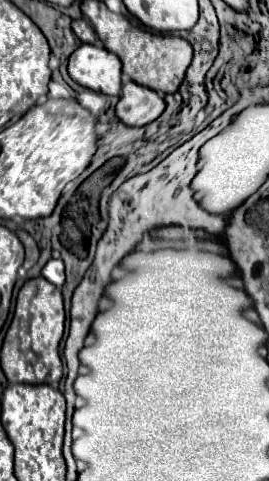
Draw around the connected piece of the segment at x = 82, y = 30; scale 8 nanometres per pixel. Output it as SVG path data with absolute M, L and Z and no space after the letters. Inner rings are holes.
M79 18L79 20L73 20L71 22L71 28L75 32L75 36L81 40L81 42L87 42L87 44L93 44L97 40L97 34L95 30L91 28L91 24L85 20L85 18Z

